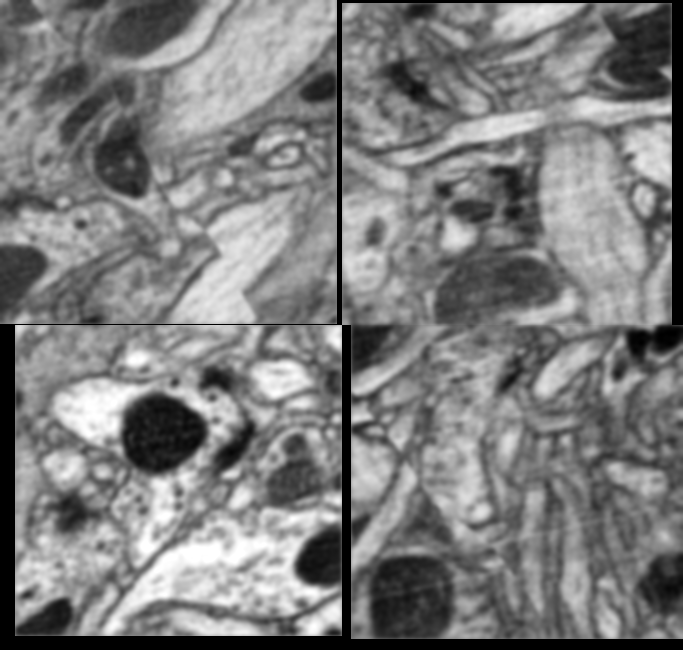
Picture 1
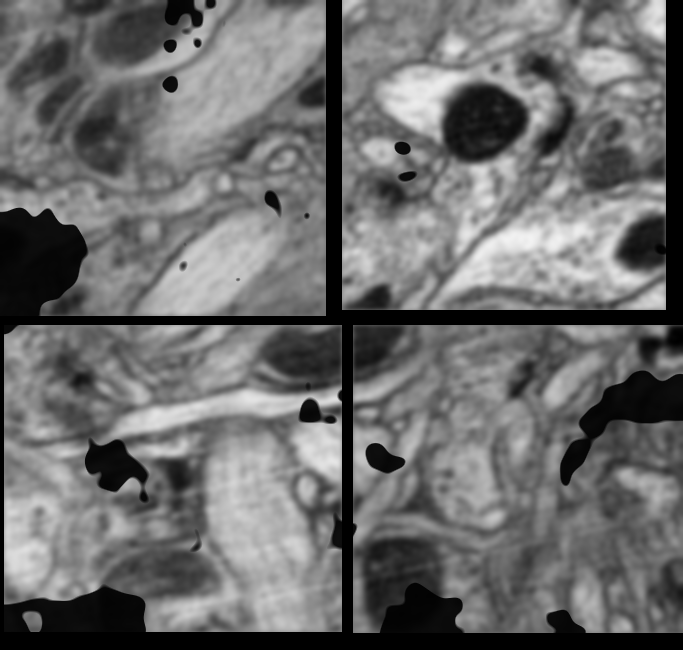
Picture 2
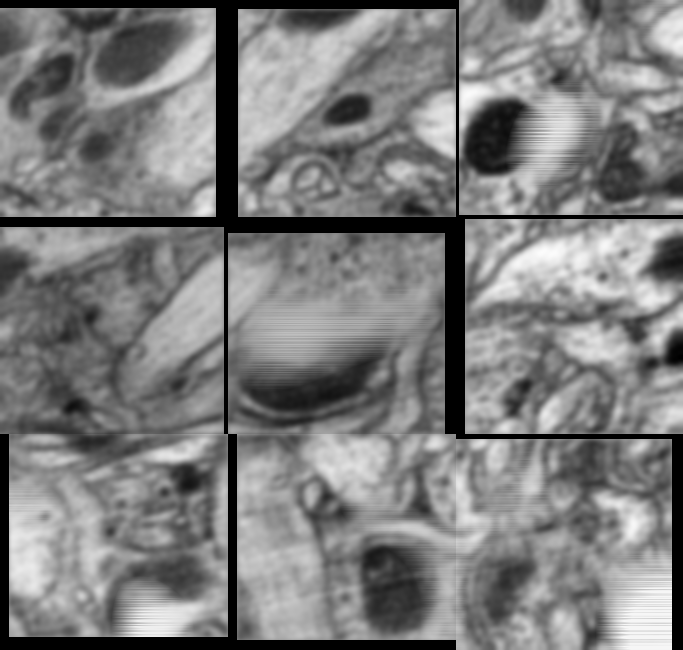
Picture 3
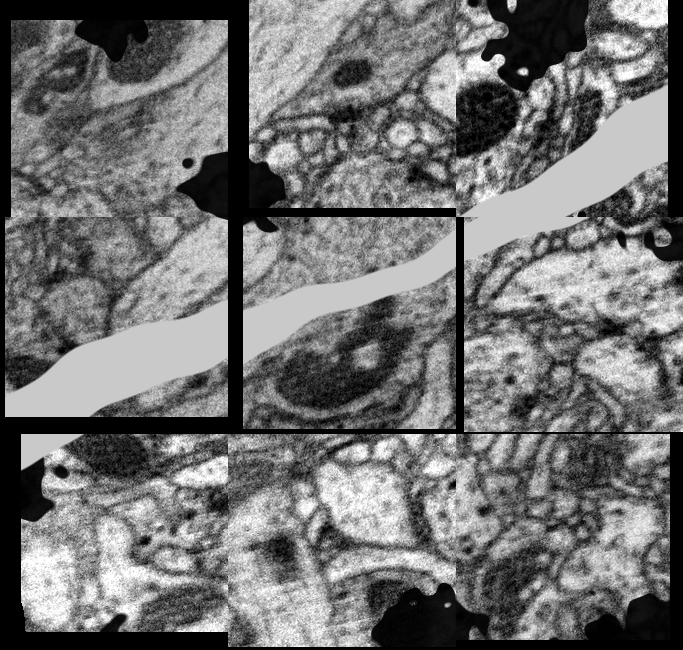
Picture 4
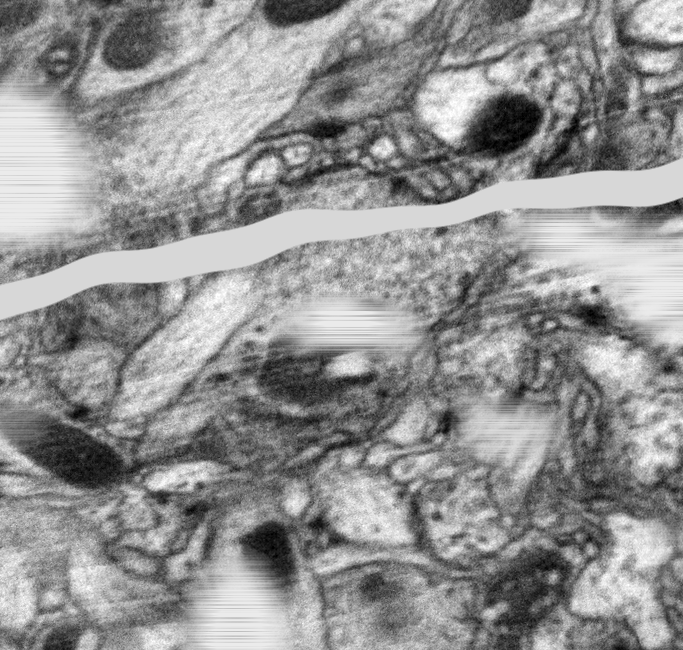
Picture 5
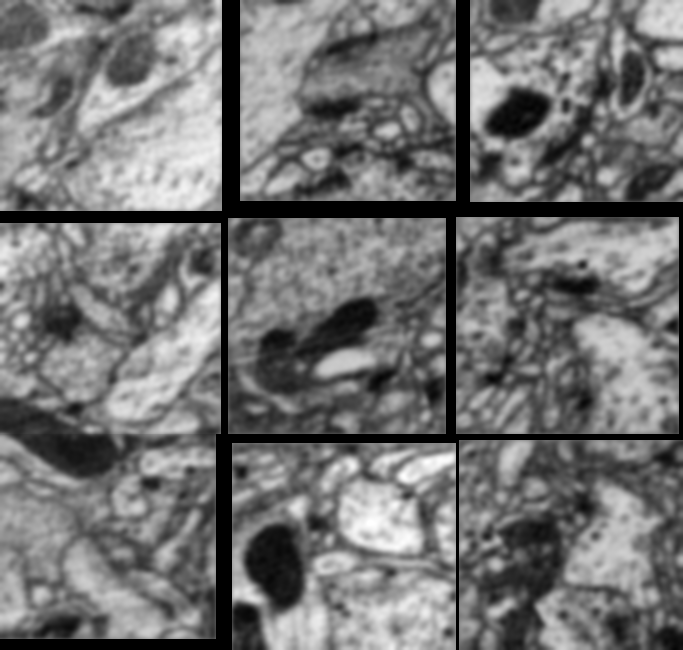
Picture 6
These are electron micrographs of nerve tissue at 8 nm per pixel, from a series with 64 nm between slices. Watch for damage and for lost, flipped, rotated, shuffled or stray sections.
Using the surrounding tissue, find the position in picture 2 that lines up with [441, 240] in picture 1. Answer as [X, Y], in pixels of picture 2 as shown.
[105, 532]

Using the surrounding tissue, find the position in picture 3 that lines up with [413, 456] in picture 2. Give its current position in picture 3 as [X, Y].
[411, 464]

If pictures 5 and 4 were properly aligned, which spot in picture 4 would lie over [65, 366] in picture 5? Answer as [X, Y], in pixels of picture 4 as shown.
[50, 298]

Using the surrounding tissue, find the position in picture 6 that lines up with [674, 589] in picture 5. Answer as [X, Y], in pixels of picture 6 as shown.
[667, 556]

